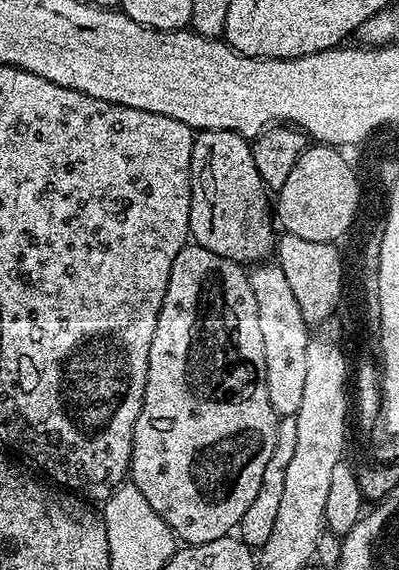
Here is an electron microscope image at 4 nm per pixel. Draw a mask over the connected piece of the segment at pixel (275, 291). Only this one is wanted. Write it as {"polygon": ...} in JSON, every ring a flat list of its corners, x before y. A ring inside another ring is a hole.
{"polygon":[[258,263,248,270,248,274,259,311,259,331,263,331,267,399,278,418,292,417,299,411,303,382,307,379,310,326,303,319,303,311,299,311,299,303,295,303,295,291,291,291,291,283,287,283,287,275,283,275,280,265]]}

